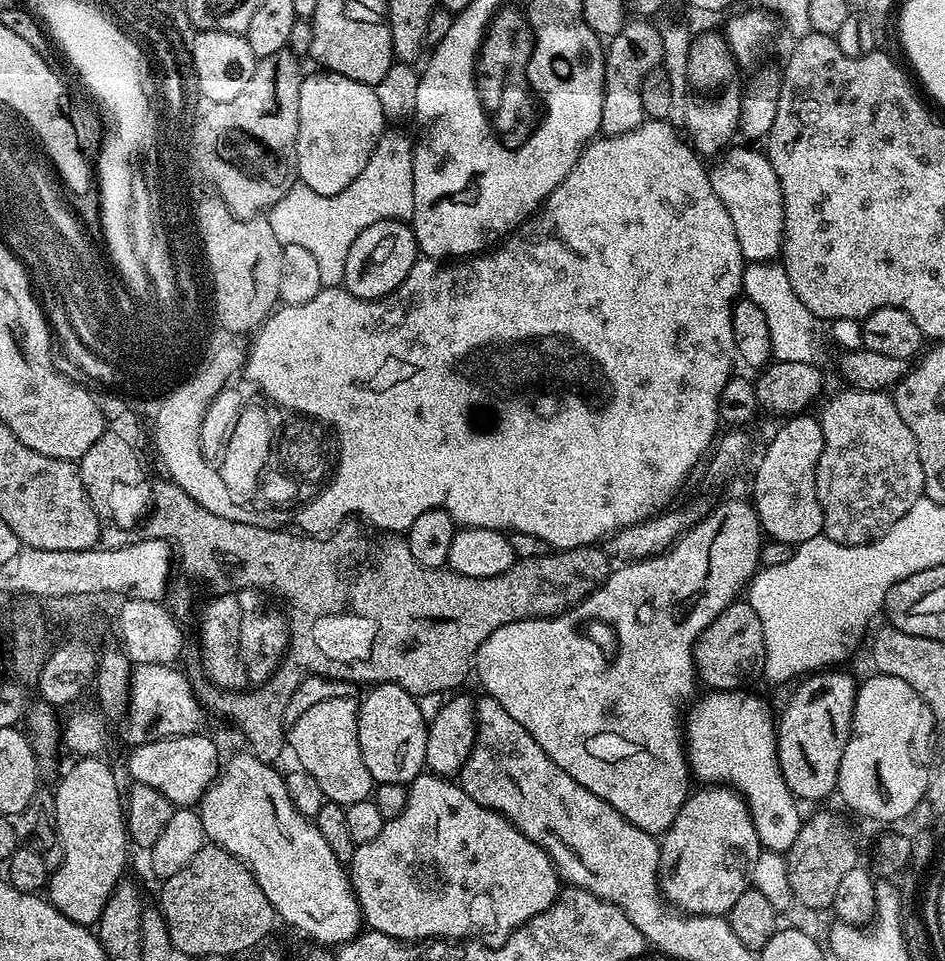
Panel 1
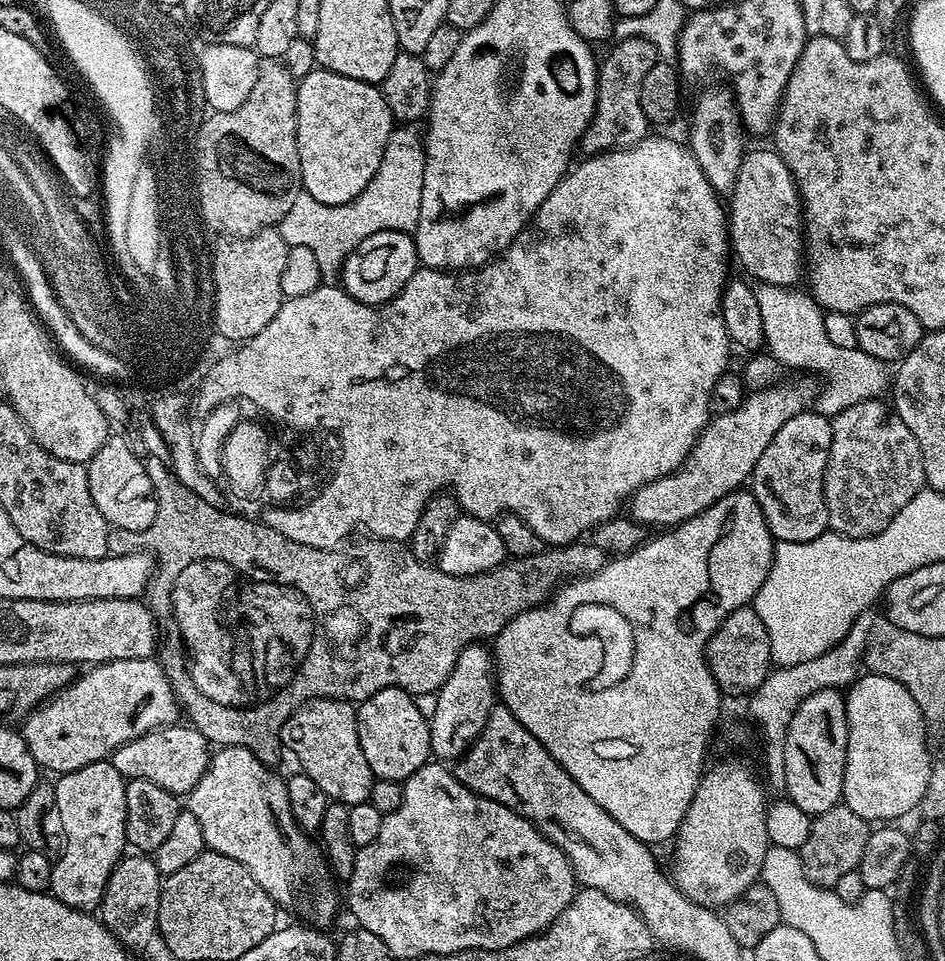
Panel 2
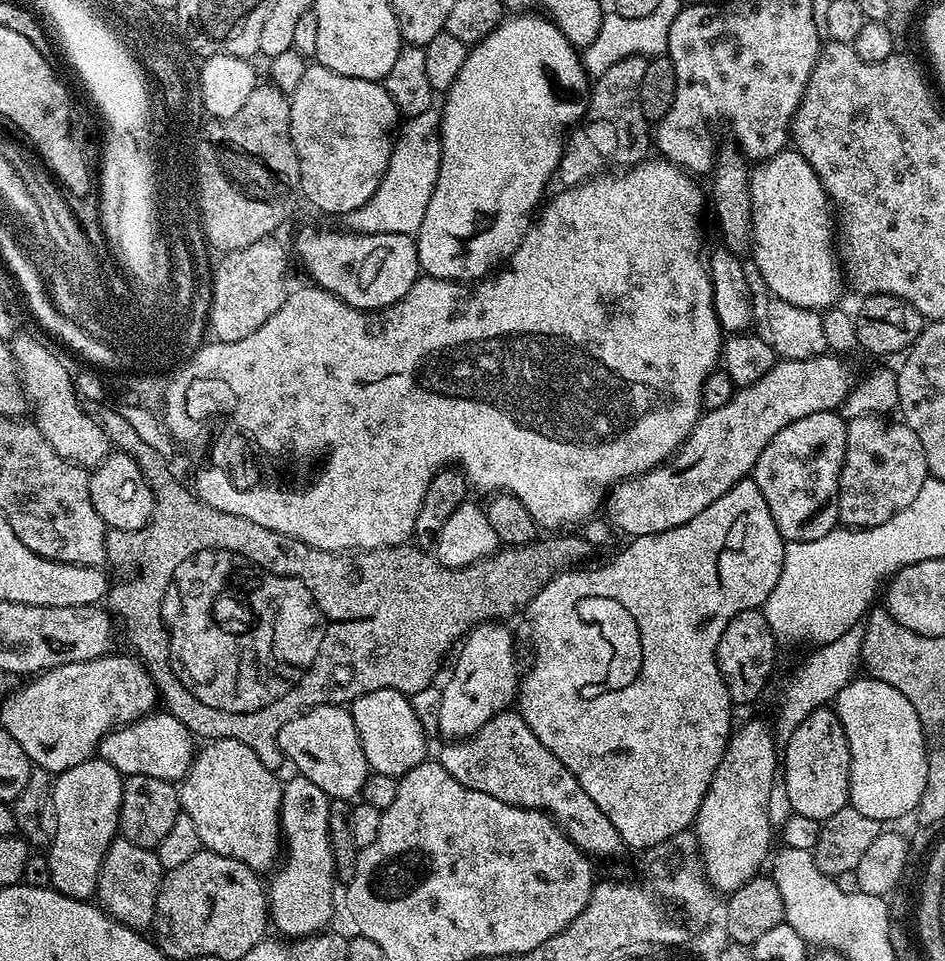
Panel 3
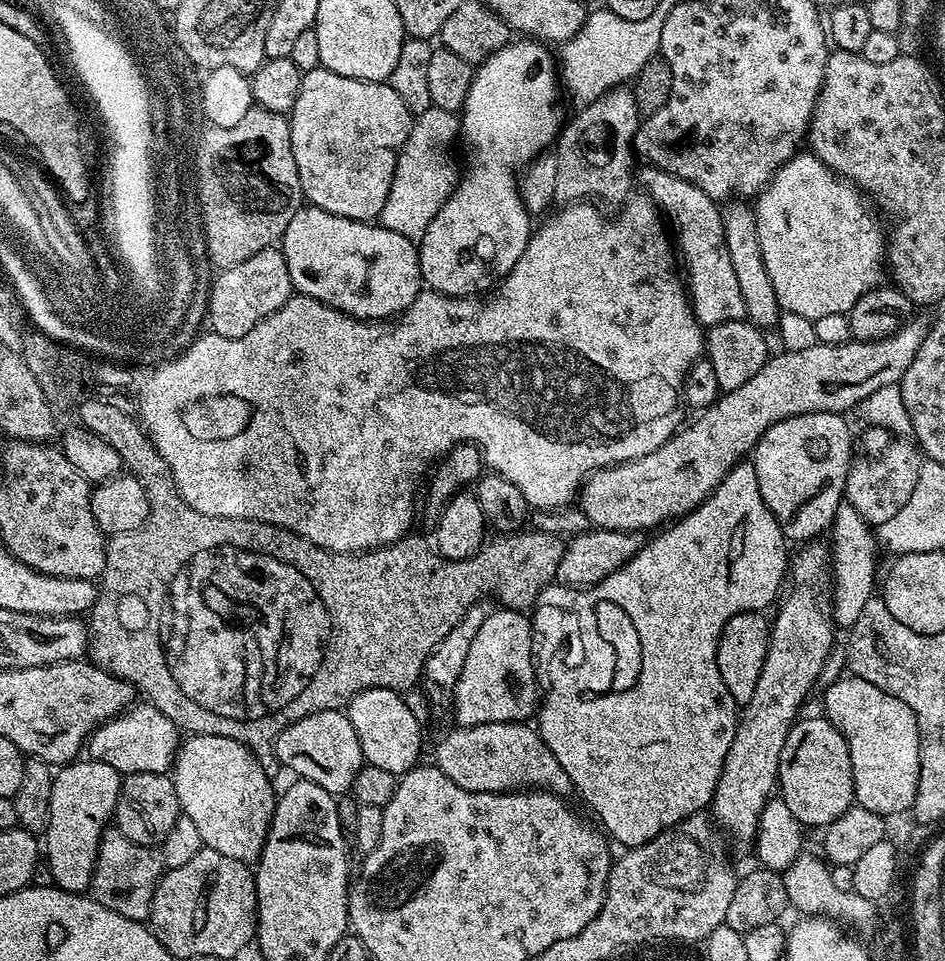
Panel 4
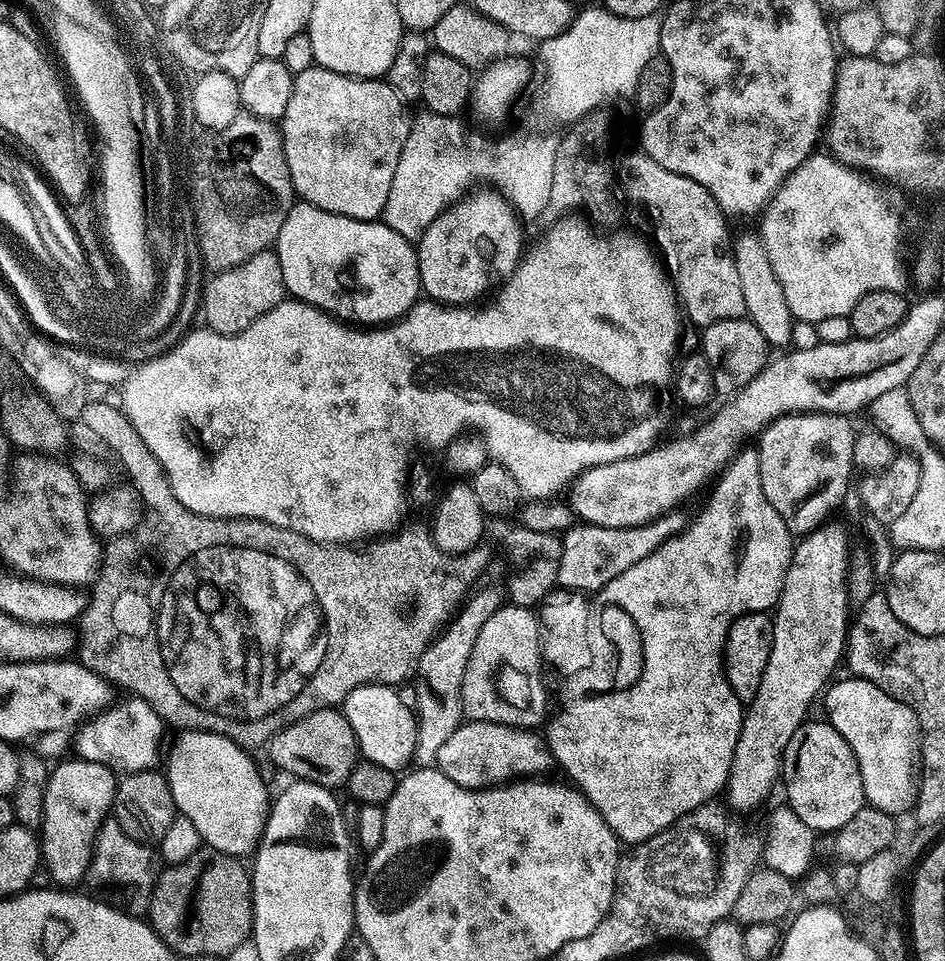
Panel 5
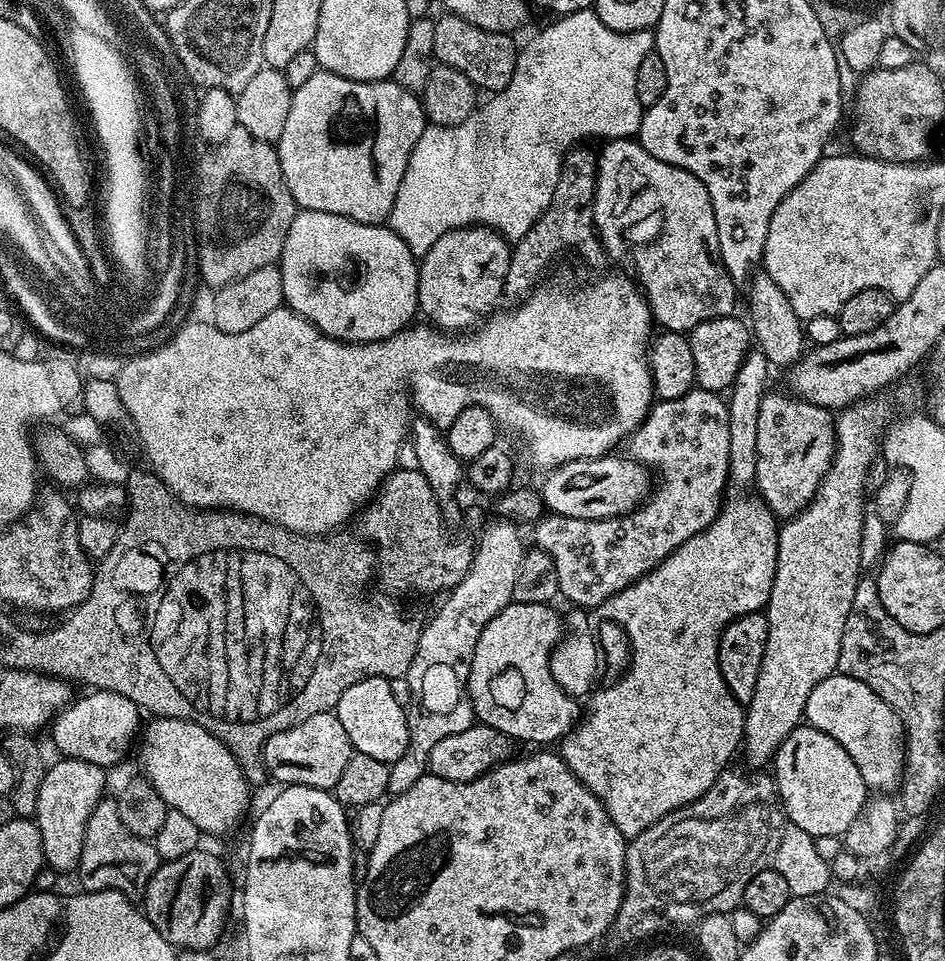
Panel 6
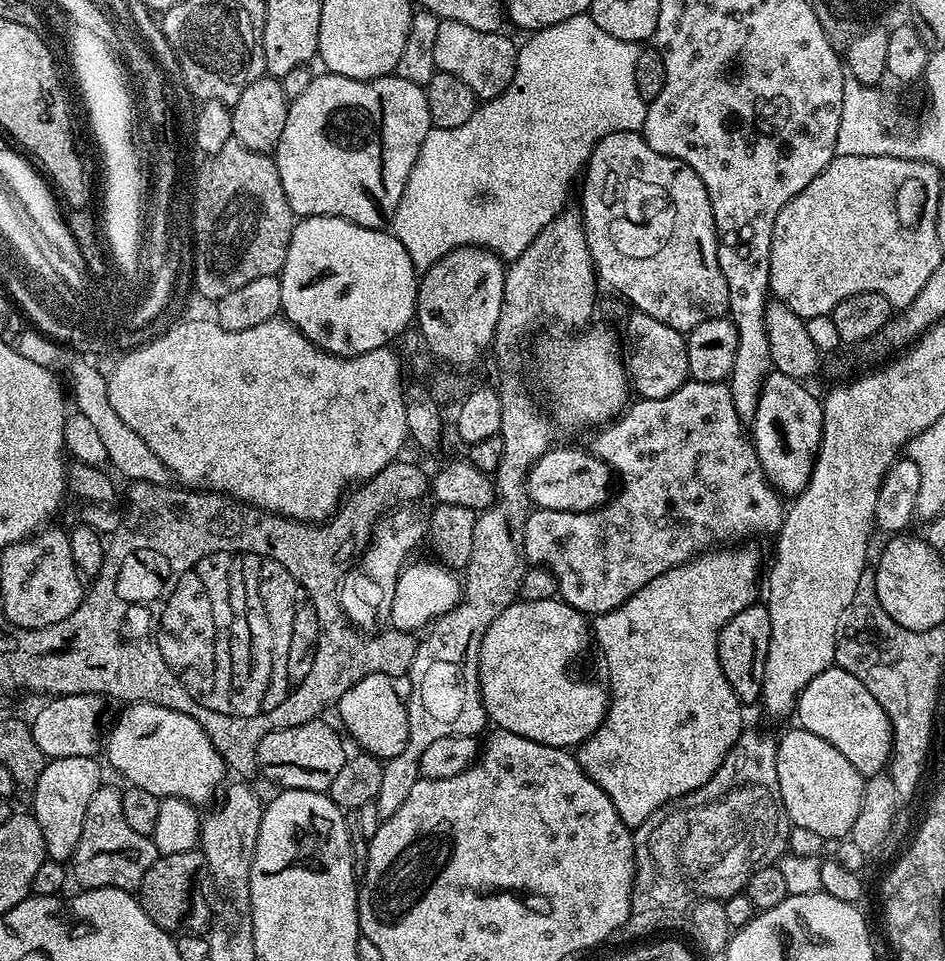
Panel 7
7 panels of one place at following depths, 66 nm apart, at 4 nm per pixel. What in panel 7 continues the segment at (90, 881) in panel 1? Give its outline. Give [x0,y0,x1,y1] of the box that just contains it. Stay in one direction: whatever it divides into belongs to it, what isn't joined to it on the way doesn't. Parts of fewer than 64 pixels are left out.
[30,756,102,862]

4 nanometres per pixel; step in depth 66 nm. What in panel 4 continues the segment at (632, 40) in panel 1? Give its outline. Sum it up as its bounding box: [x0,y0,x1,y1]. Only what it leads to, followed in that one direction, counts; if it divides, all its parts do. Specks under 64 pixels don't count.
[550,86,642,206]

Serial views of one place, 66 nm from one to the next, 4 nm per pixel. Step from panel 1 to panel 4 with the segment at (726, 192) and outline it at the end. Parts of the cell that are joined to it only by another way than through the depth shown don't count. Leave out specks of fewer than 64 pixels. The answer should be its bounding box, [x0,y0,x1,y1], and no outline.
[755,150,886,321]

